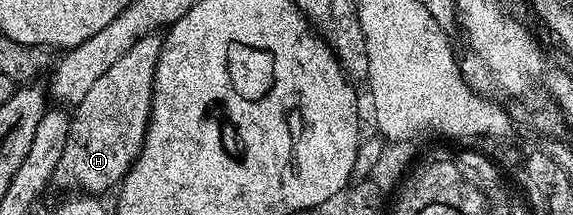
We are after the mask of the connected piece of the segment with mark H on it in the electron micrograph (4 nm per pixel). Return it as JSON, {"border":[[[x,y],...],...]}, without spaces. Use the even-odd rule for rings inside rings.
{"border":[[[158,32],[137,39],[125,55],[97,79],[79,105],[74,106],[71,133],[57,170],[65,184],[76,185],[79,188],[76,190],[87,195],[103,195],[106,189],[114,190],[131,170],[147,134],[157,59],[162,46],[163,37]]]}

